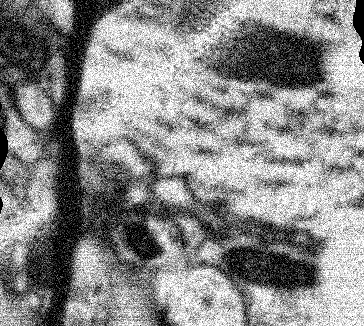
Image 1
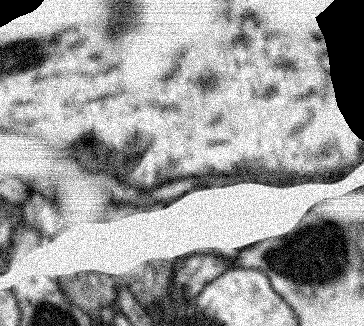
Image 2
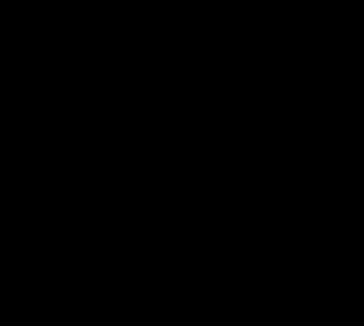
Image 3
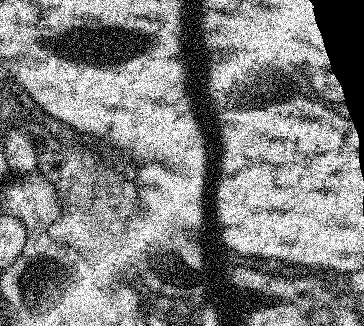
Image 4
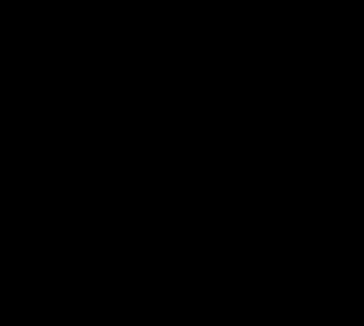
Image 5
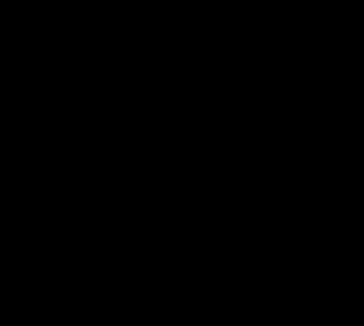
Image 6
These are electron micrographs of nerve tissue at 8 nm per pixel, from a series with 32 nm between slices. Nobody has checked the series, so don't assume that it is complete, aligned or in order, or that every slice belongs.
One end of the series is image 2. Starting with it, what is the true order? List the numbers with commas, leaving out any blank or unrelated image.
2, 1, 4

